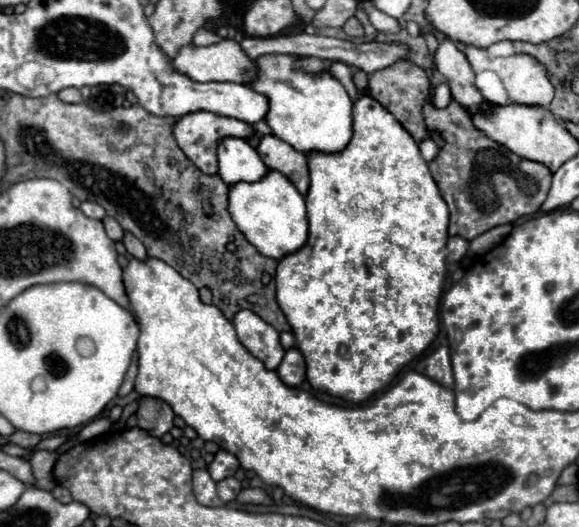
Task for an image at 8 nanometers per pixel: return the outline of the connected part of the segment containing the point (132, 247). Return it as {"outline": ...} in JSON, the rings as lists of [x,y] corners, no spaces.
{"outline":[[[126,232],[122,242],[124,242],[124,246],[126,246],[126,250],[128,250],[128,254],[130,254],[132,258],[136,258],[136,260],[146,260],[146,258],[148,258],[144,244],[142,244],[136,236],[132,236],[132,234]]]}

